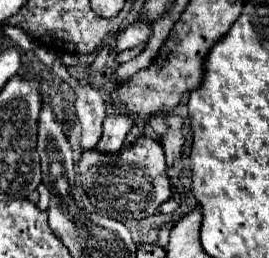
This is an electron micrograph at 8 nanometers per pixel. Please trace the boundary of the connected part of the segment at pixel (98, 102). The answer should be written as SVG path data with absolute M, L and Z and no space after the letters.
M67 79L67 83L75 89L77 101L75 101L75 111L83 127L81 135L81 149L89 151L95 149L99 137L101 137L101 125L105 119L105 99L101 97L99 91L91 89L89 85L79 85L77 79Z

